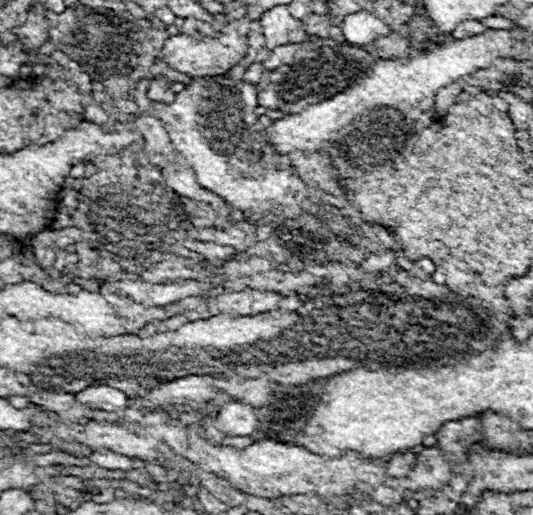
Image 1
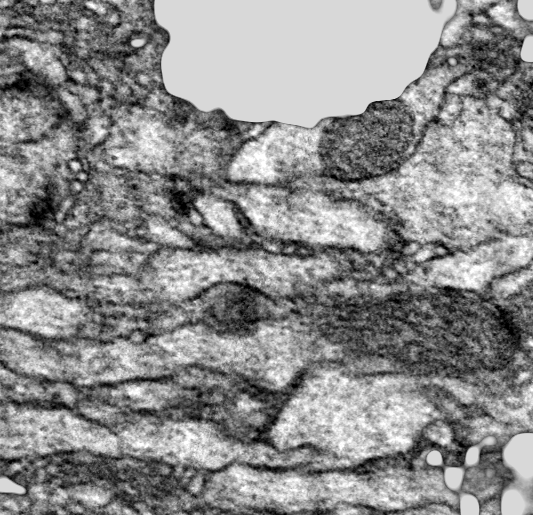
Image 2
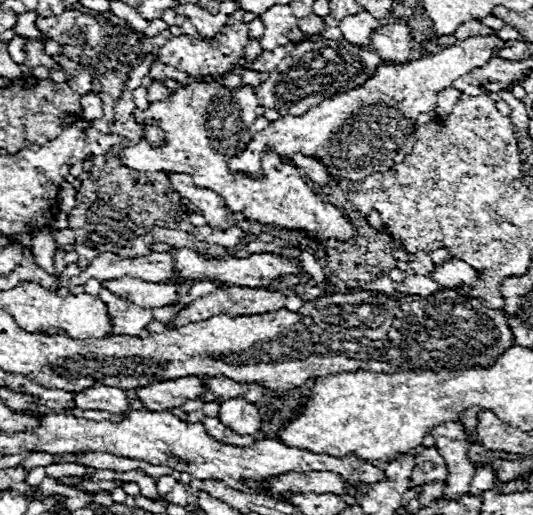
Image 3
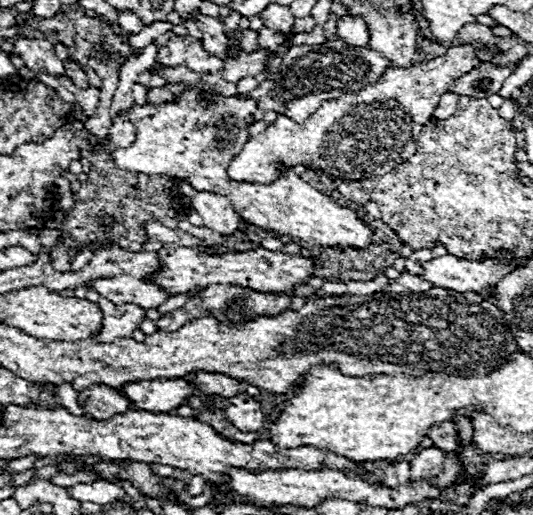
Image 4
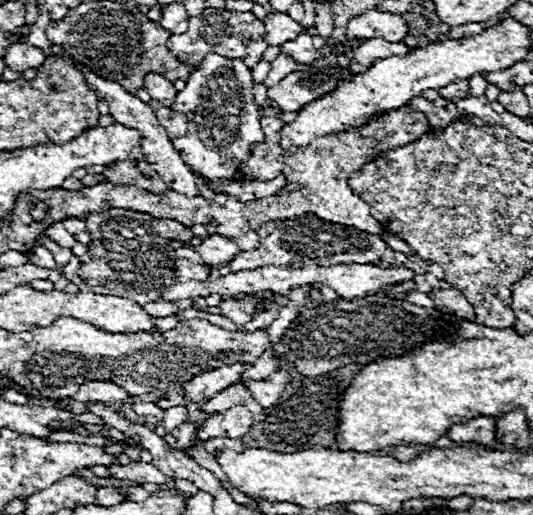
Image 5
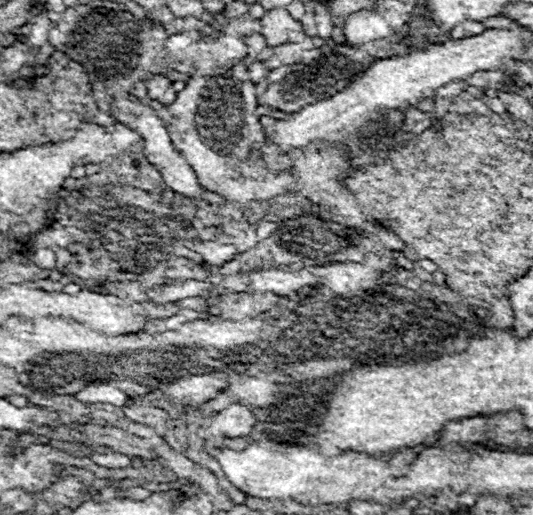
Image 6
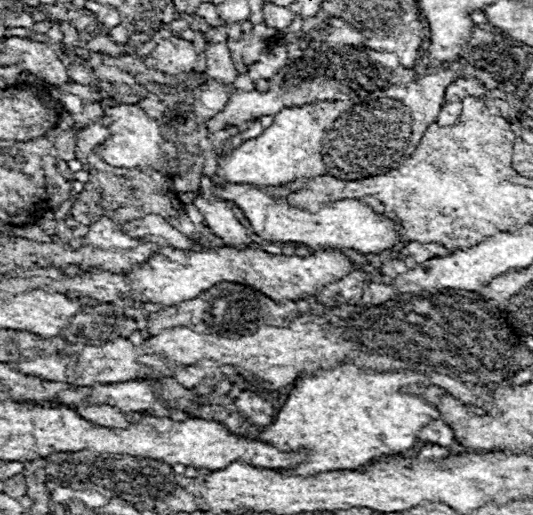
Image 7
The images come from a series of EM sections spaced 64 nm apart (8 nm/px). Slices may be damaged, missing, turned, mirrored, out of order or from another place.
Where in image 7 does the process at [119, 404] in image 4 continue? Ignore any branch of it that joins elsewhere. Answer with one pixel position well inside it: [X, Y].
[107, 417]

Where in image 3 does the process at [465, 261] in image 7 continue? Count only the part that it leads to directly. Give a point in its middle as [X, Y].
[454, 271]

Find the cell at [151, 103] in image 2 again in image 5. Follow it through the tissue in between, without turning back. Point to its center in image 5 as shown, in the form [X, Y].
[161, 89]

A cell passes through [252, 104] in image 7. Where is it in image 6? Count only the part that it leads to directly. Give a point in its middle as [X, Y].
[324, 72]

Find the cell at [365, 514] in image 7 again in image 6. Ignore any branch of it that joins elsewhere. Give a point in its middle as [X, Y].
[285, 507]

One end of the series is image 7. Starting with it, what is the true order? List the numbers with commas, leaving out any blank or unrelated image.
7, 2, 4, 3, 1, 6, 5

